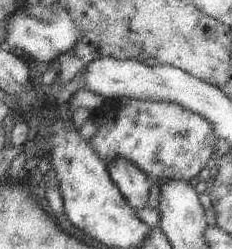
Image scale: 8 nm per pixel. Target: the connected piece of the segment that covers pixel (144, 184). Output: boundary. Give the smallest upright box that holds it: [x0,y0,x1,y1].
[108,157,151,209]

